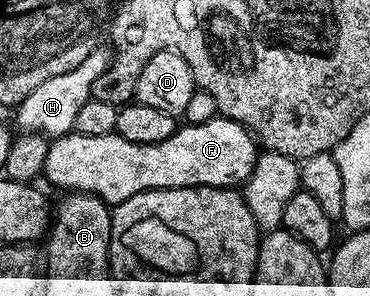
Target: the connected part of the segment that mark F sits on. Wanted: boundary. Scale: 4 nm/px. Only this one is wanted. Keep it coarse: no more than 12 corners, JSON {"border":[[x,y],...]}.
{"border":[[221,117],[155,143],[71,133],[44,179],[106,204],[237,188],[259,144]]}

